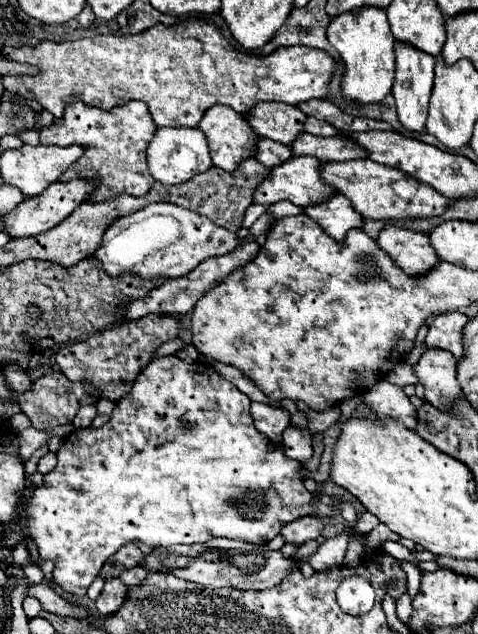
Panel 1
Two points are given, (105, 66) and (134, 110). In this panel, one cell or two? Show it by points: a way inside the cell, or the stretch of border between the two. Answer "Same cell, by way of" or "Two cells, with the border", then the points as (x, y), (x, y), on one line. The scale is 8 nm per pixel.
Two cells, with the border (67, 108), (71, 103), (80, 101), (89, 107), (99, 108), (104, 112), (111, 112), (121, 105), (126, 105), (129, 101), (144, 101), (158, 128)

